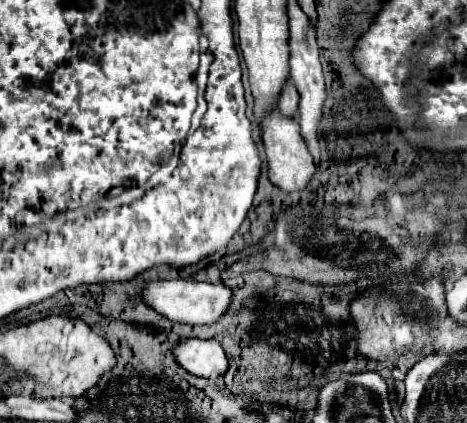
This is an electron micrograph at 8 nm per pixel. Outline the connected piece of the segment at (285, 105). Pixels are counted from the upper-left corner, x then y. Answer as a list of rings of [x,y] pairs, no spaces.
[[[288,84],[280,96],[280,104],[278,104],[278,110],[282,112],[282,116],[288,116],[288,118],[294,118],[296,112],[298,112],[298,92],[292,84]]]

